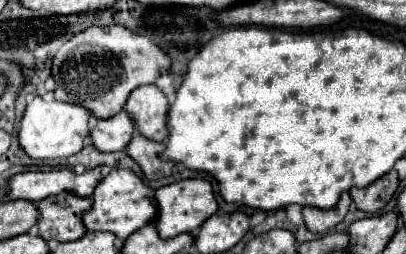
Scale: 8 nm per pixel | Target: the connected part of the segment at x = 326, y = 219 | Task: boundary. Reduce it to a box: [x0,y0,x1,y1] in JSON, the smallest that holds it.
[302,192,350,234]

